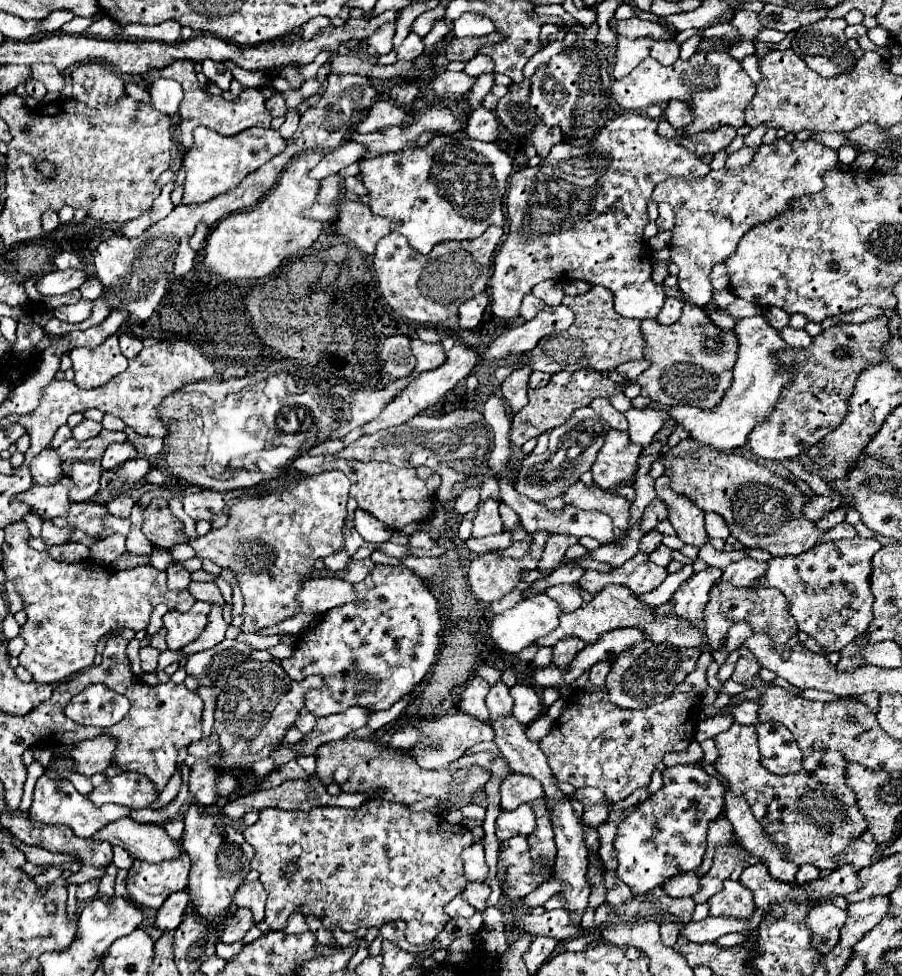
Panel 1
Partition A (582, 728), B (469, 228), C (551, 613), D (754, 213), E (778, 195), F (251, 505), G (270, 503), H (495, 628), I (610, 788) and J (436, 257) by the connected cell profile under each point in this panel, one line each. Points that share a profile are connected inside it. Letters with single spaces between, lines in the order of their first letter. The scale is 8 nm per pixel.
A I
B
C H
D E
F G
J

